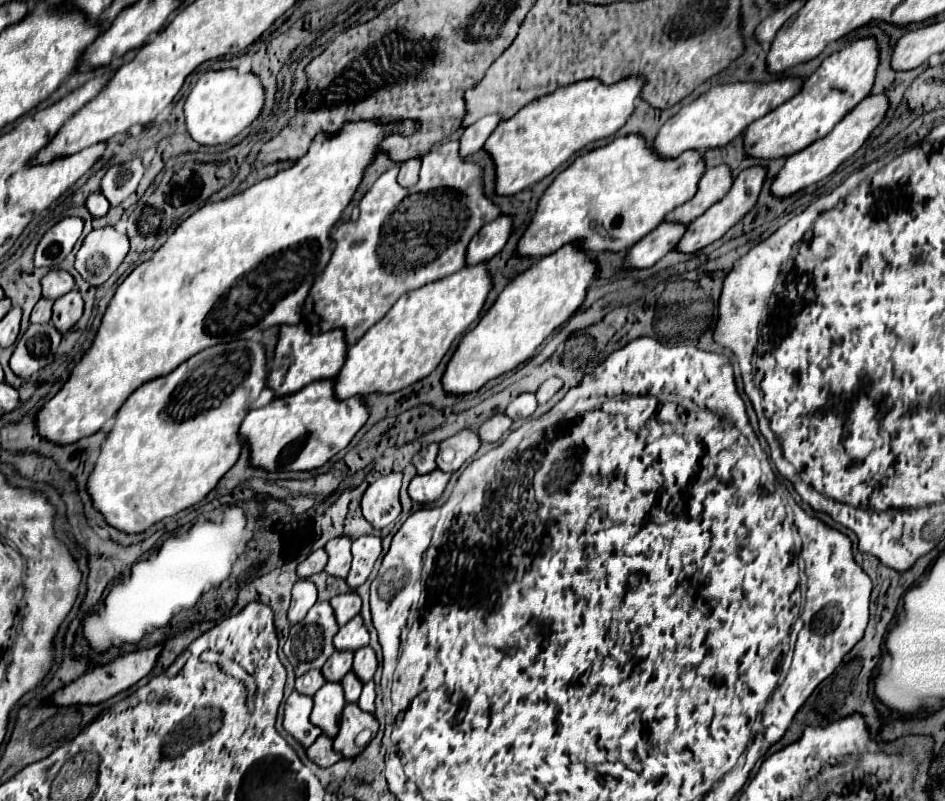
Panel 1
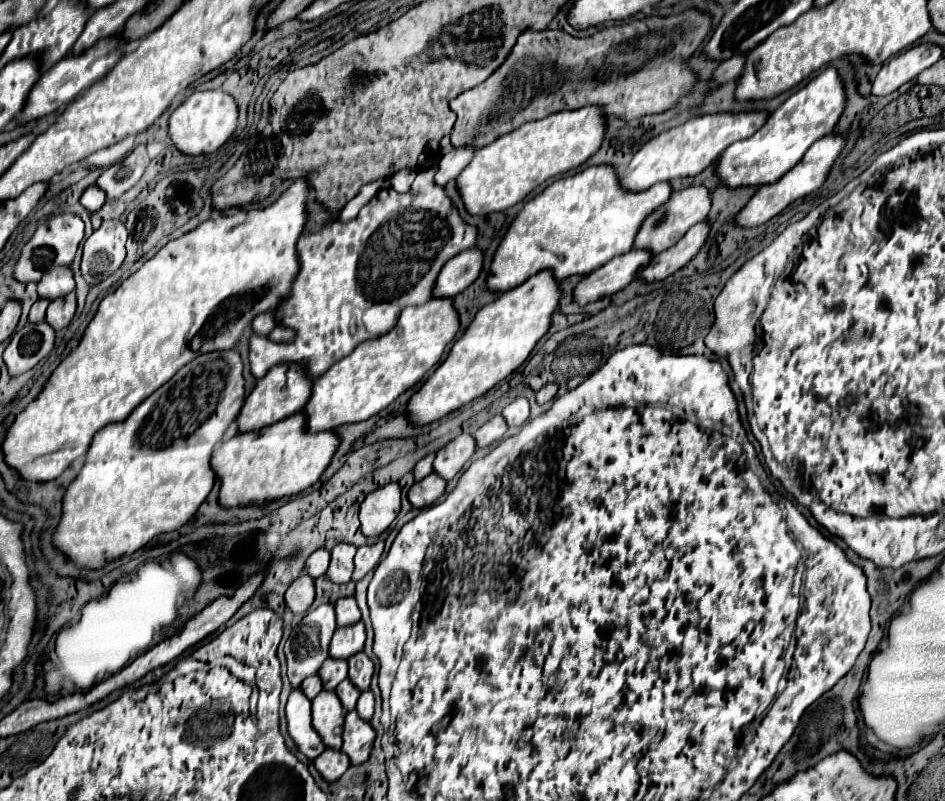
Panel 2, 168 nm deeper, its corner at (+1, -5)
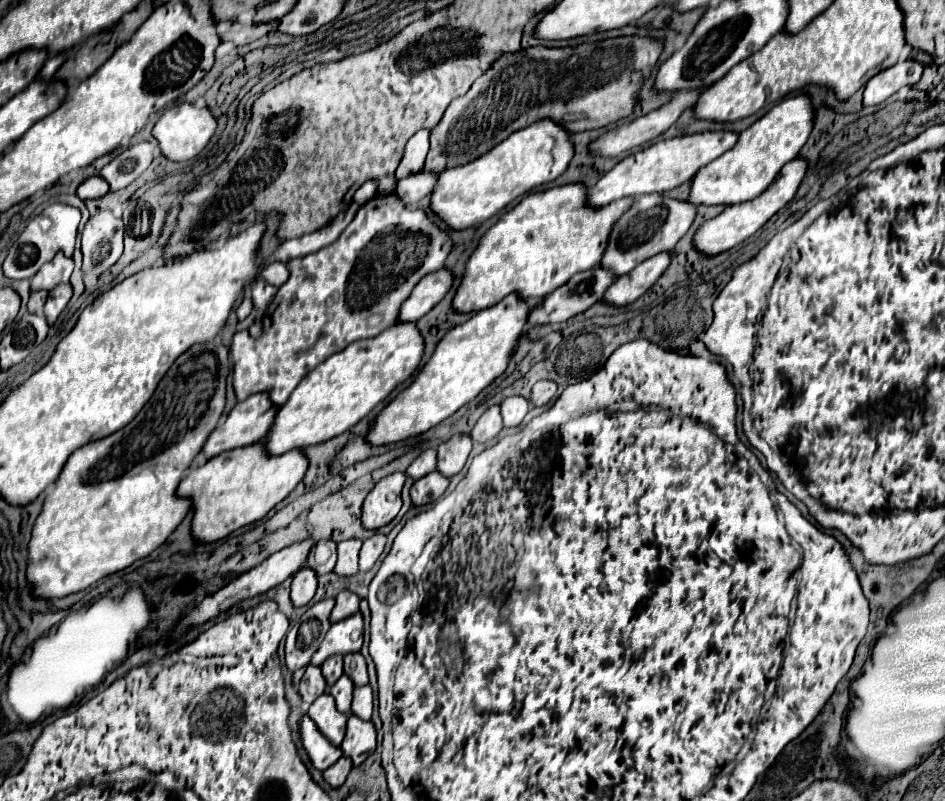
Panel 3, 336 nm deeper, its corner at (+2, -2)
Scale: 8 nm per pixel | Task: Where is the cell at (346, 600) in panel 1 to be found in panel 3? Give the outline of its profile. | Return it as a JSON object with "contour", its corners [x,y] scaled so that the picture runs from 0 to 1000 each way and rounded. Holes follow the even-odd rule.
{"contour":[[[361,739],[357,744],[357,752],[354,752],[354,759],[350,764],[350,777],[359,777],[363,772],[369,772],[374,767],[380,764],[380,744],[374,742],[374,739]]]}

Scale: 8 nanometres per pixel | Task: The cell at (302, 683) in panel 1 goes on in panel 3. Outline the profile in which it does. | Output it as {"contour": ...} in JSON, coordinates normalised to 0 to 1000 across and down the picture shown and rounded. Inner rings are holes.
{"contour":[[[325,831],[323,841],[319,846],[319,854],[316,854],[316,866],[319,866],[319,874],[321,874],[321,886],[325,889],[325,884],[331,879],[331,874],[335,869],[340,869],[344,861],[346,861],[346,856],[344,856],[340,834]]]}

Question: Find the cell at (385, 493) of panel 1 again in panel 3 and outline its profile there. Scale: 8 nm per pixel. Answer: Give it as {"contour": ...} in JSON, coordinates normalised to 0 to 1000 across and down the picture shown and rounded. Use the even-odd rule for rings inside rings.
{"contour":[[[414,592],[397,604],[390,619],[384,627],[384,659],[399,662],[412,654],[420,639],[424,637],[424,609],[429,602],[429,592]]]}

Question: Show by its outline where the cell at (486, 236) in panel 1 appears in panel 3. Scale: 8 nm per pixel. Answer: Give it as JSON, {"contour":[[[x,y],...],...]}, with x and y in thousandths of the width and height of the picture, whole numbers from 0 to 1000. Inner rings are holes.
{"contour":[[[467,335],[456,345],[450,345],[439,357],[439,365],[435,365],[435,370],[431,372],[431,380],[426,380],[426,390],[422,390],[422,402],[448,397],[458,382],[462,382],[471,372],[477,357],[479,342],[473,335]]]}

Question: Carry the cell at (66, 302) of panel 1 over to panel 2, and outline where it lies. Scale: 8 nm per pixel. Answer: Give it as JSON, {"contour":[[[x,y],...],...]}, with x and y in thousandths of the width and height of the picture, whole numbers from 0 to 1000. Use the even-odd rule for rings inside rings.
{"contour":[[[76,363],[63,373],[53,376],[49,388],[49,401],[55,411],[63,413],[74,403],[74,398],[78,396],[78,388],[80,388],[80,366]]]}

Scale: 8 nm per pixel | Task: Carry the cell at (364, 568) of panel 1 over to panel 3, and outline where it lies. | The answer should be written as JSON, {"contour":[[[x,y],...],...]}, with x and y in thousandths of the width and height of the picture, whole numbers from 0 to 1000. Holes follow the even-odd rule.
{"contour":[[[397,667],[395,672],[386,674],[380,689],[380,712],[388,714],[395,709],[395,704],[399,702],[399,697],[403,694],[407,684],[407,667]]]}

